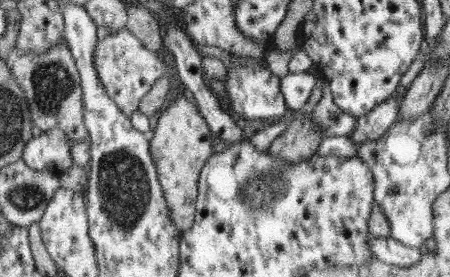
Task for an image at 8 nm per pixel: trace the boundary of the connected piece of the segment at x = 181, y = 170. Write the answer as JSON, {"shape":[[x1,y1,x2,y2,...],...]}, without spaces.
{"shape":[[179,95,162,110,154,131,156,135,151,138,151,153,160,185,164,189,171,218,181,232,189,230,196,221,197,179,200,179,199,173,202,173,204,164,212,157,208,122,199,112,193,103,185,99,185,95]]}

